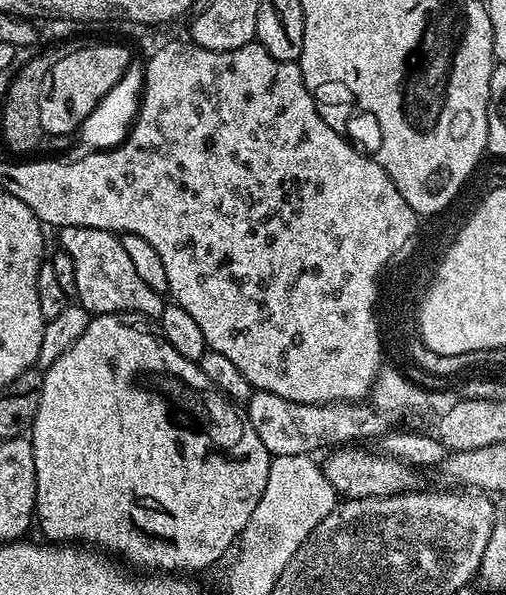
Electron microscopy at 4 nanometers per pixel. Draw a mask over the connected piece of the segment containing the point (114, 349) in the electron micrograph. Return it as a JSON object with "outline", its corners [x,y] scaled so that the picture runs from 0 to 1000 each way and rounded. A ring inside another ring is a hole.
{"outline":[[[245,523],[182,531],[172,546],[172,553],[164,553],[156,573],[148,573],[148,580],[140,580],[140,587],[132,587],[132,593],[125,593],[125,600],[117,600],[117,607],[109,607],[109,613],[87,618],[81,632],[81,639],[85,640],[85,661],[77,667],[77,694],[69,701],[61,719],[61,743],[65,760],[69,761],[69,815],[73,817],[69,879],[75,887],[81,884],[83,896],[91,899],[83,901],[87,901],[91,908],[103,909],[115,916],[144,916],[150,913],[182,916],[186,921],[206,923],[225,934],[241,933],[243,938],[255,939],[257,948],[253,946],[253,951],[257,955],[281,953],[287,963],[381,963],[374,960],[397,960],[403,953],[413,953],[419,946],[433,945],[445,931],[451,934],[455,931],[453,918],[457,918],[460,911],[462,918],[462,914],[474,908],[488,876],[496,876],[496,862],[504,862],[504,849],[512,849],[512,835],[520,835],[520,822],[528,815],[528,795],[532,793],[536,766],[532,756],[520,748],[520,741],[512,741],[512,728],[504,728],[504,721],[492,711],[490,703],[486,703],[455,672],[447,671],[445,666],[437,662],[437,655],[413,639],[409,627],[401,627],[395,615],[391,615],[383,605],[372,603],[370,600],[354,600],[354,593],[346,593],[346,587],[338,587],[334,575],[320,566],[316,555],[312,555],[304,545],[300,550],[294,543],[300,541],[296,541],[292,534]]]}

